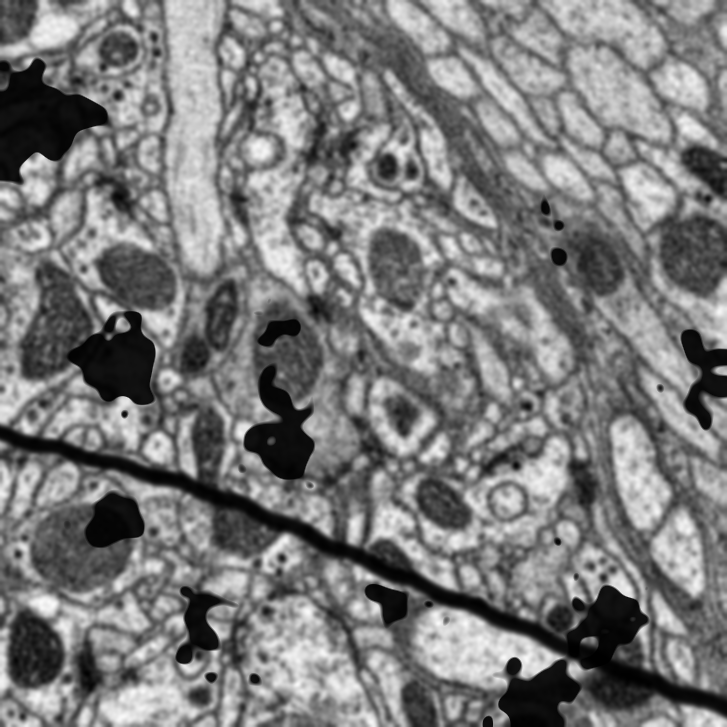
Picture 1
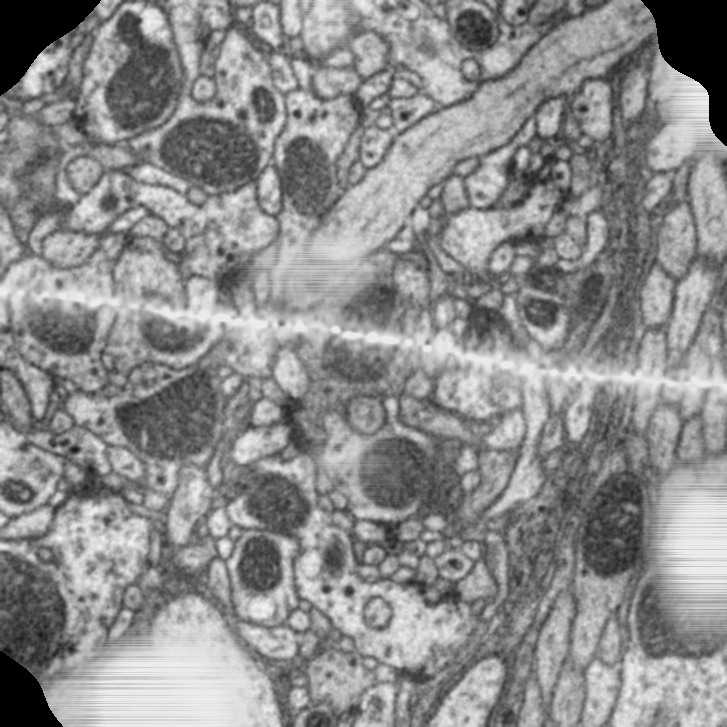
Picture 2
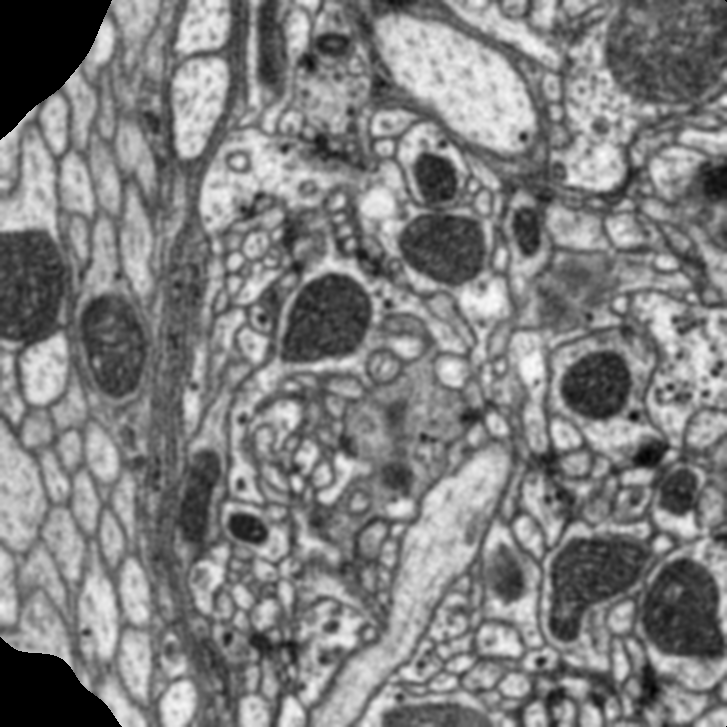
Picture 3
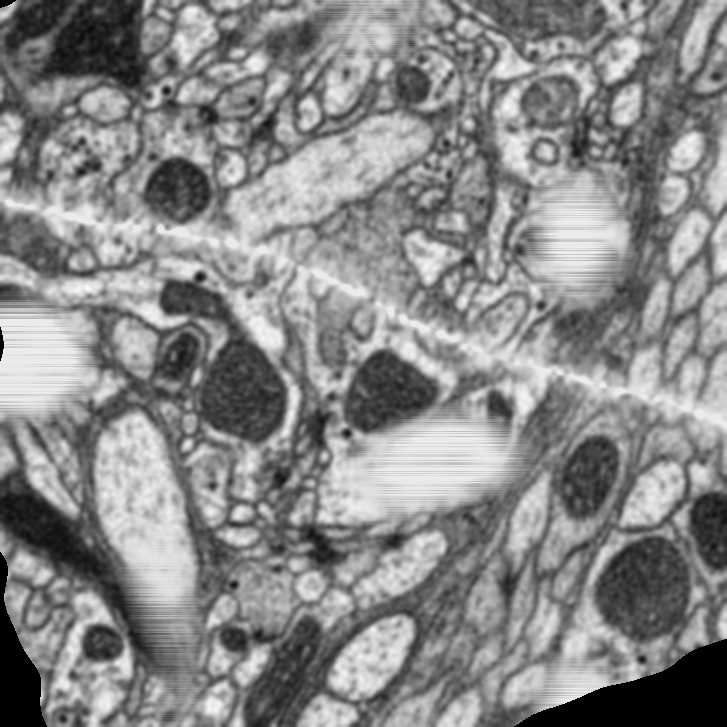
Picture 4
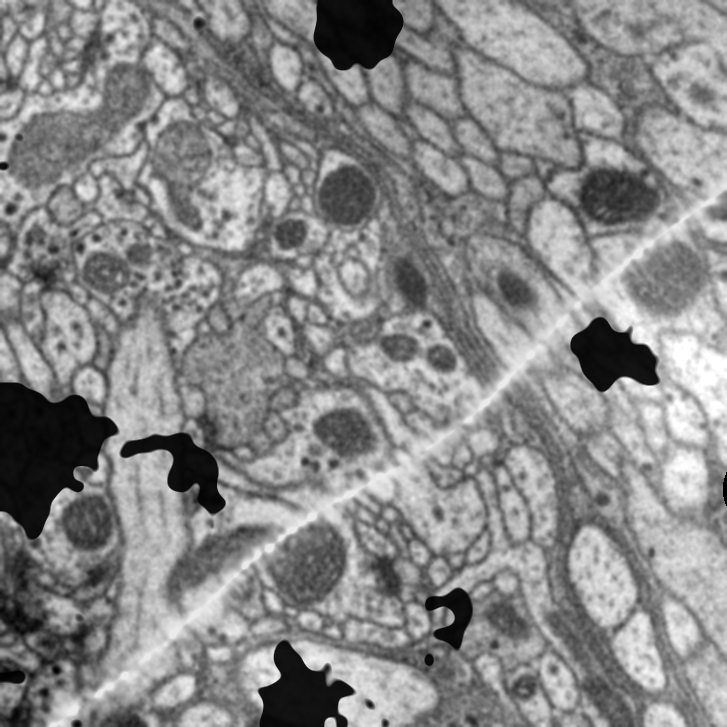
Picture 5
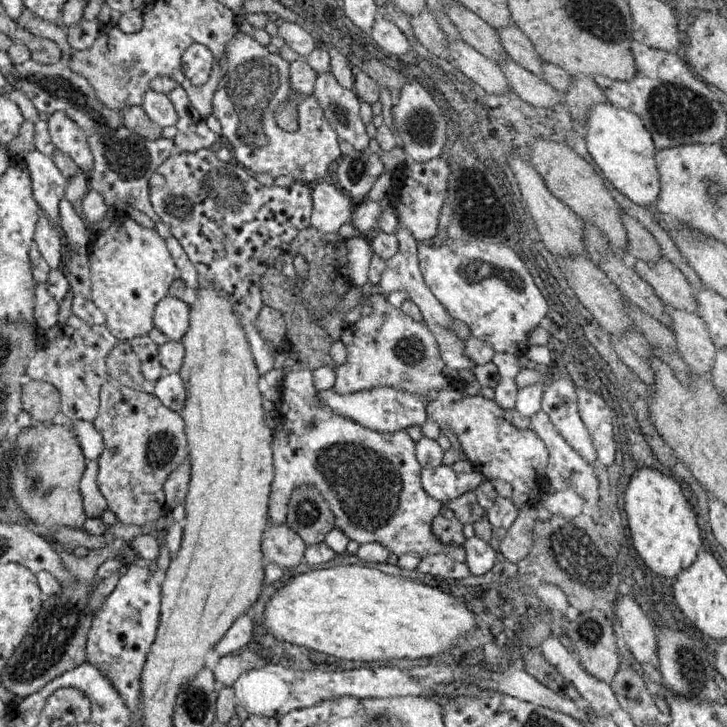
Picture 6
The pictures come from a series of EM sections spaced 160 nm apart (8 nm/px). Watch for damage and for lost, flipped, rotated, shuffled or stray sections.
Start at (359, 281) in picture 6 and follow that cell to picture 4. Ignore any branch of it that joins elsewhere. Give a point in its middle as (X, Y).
(430, 260)

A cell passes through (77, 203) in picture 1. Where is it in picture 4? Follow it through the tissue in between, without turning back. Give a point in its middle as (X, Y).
(437, 16)

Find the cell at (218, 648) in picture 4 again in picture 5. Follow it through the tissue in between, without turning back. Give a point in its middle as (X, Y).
(523, 684)

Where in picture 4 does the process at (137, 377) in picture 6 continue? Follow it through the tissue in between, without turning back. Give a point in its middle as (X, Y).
(239, 102)

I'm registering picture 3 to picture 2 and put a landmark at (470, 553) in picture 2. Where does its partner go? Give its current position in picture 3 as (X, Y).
(241, 262)

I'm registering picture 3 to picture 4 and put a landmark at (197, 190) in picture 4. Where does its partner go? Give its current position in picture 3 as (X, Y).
(584, 401)

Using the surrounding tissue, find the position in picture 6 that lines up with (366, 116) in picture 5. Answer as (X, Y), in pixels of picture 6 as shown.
(437, 39)

